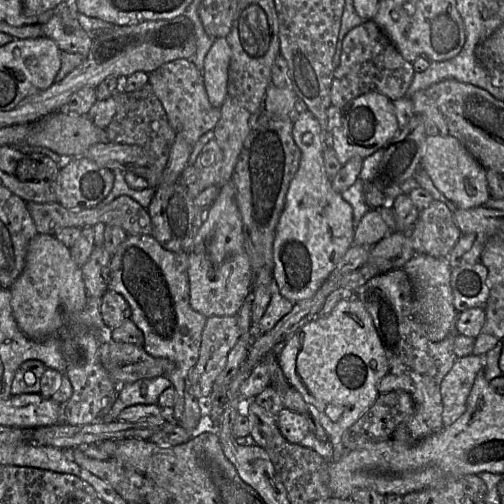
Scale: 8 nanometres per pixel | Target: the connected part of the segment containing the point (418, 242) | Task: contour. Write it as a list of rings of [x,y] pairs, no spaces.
[[[434,199],[427,208],[419,211],[417,221],[406,234],[416,253],[447,257],[462,232],[448,207]]]

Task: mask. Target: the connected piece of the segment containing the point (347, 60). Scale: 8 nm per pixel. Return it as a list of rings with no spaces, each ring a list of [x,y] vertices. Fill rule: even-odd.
[[[372,19],[351,29],[342,42],[340,63],[334,71],[331,103],[344,108],[353,99],[370,92],[387,96],[390,100],[405,96],[414,79],[415,69],[398,51],[386,33]]]

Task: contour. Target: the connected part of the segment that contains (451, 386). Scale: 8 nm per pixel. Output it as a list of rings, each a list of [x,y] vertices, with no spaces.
[[[484,355],[457,357],[440,384],[444,427],[453,424],[465,411],[474,379],[484,370]]]

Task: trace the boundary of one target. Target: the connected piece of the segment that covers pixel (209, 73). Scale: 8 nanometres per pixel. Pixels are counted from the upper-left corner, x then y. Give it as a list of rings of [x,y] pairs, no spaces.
[[[217,38],[204,61],[204,85],[209,102],[221,108],[227,97],[231,47],[225,38]]]

